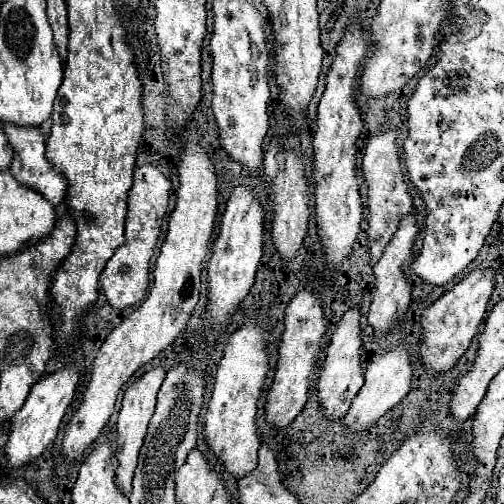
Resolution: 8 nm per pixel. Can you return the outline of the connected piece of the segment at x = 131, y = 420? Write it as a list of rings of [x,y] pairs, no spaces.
[[[153,367],[151,371],[147,371],[141,379],[137,379],[135,383],[131,383],[123,395],[123,407],[119,411],[119,419],[117,419],[117,449],[115,449],[115,457],[119,461],[117,465],[117,487],[129,497],[131,493],[131,479],[133,479],[133,471],[137,467],[137,457],[139,457],[139,449],[143,445],[143,439],[147,435],[147,425],[149,419],[155,411],[155,399],[157,399],[157,391],[161,387],[165,379],[165,369],[163,367]]]

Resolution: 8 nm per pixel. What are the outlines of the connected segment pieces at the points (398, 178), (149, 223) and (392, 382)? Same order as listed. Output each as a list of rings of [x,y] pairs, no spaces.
[[[381,133],[369,139],[367,151],[363,157],[363,167],[361,167],[363,179],[367,183],[367,209],[369,209],[367,241],[369,241],[369,253],[371,253],[371,259],[369,259],[371,267],[381,259],[383,249],[395,235],[401,219],[405,219],[413,209],[413,201],[407,191],[407,181],[403,179],[401,155],[399,155],[399,147],[395,139],[397,139],[397,133]]]
[[[143,165],[135,169],[133,187],[127,197],[127,219],[125,219],[125,243],[117,247],[115,255],[107,261],[101,273],[103,293],[113,309],[127,309],[139,303],[149,287],[149,263],[155,255],[155,245],[161,233],[161,221],[169,203],[171,181],[153,165]]]
[[[405,343],[405,345],[397,345],[397,347],[389,349],[387,353],[379,353],[365,369],[365,383],[363,383],[361,391],[355,395],[355,399],[351,401],[351,409],[343,417],[345,427],[349,427],[353,433],[367,431],[371,425],[377,423],[379,417],[383,417],[389,409],[393,409],[409,393],[413,367],[411,367],[407,349],[409,349],[409,345]]]

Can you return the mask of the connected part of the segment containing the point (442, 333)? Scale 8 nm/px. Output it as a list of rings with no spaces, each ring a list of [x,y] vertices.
[[[477,269],[423,311],[423,315],[421,315],[423,333],[421,333],[421,341],[419,341],[419,353],[421,353],[419,359],[421,359],[423,367],[427,369],[427,373],[449,371],[463,357],[473,335],[477,333],[477,329],[483,321],[485,307],[491,297],[491,291],[493,291],[493,281],[495,281],[493,269],[485,269],[485,271]]]

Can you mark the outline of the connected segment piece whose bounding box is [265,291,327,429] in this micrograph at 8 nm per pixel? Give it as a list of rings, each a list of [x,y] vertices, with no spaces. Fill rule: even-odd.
[[[313,291],[297,293],[285,313],[285,331],[281,335],[279,359],[275,365],[273,383],[265,399],[265,419],[271,425],[285,429],[305,407],[309,397],[309,377],[315,369],[315,361],[321,351],[321,337],[325,335],[325,331],[327,331],[327,323],[323,319],[321,299]]]

